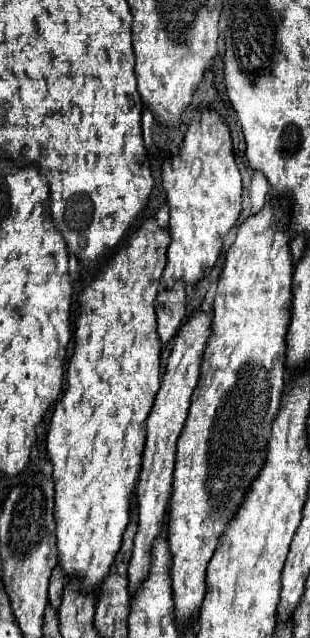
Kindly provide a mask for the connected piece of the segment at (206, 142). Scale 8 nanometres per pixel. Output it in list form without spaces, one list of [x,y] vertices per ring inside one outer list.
[[[213,109],[193,111],[179,155],[163,164],[162,184],[171,205],[171,245],[161,283],[165,289],[173,287],[177,279],[193,285],[215,265],[223,247],[223,235],[237,223],[241,213],[241,175],[233,157],[231,133]]]

